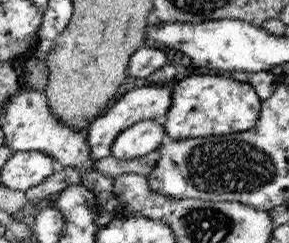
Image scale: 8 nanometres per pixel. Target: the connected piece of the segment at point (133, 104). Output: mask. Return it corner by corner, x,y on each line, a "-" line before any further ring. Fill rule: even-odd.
173,83
151,84
135,87
121,95
117,103
113,103
110,110
103,114
88,130
88,145
92,157
98,160
112,154
113,142
126,128
136,125
138,121
157,119
162,124
166,122
170,105
172,104

